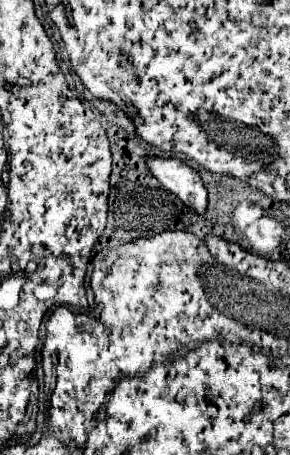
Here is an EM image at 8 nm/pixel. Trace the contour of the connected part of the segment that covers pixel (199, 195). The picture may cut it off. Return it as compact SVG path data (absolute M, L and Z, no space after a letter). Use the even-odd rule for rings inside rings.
M153 154L145 156L145 164L151 176L155 176L167 190L177 194L197 214L205 214L207 190L197 170L179 158L161 158Z

